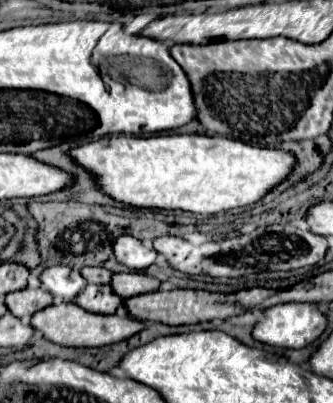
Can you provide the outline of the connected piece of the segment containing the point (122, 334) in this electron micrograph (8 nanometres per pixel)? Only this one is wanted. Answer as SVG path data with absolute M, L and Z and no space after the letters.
M77 304L47 306L39 312L35 312L35 316L29 320L29 324L35 330L39 330L47 340L51 340L59 346L87 346L87 348L125 340L143 328L141 322L137 322L129 316L125 318L123 314L91 314L91 312L85 312L83 308L79 308Z

